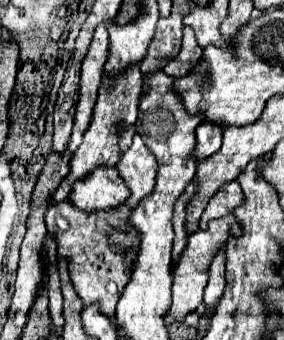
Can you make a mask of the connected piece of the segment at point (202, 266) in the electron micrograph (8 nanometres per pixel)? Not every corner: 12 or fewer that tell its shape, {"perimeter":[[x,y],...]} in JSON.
{"perimeter":[[234,215],[196,231],[172,265],[166,323],[182,321],[204,295],[208,265],[230,235]]}

